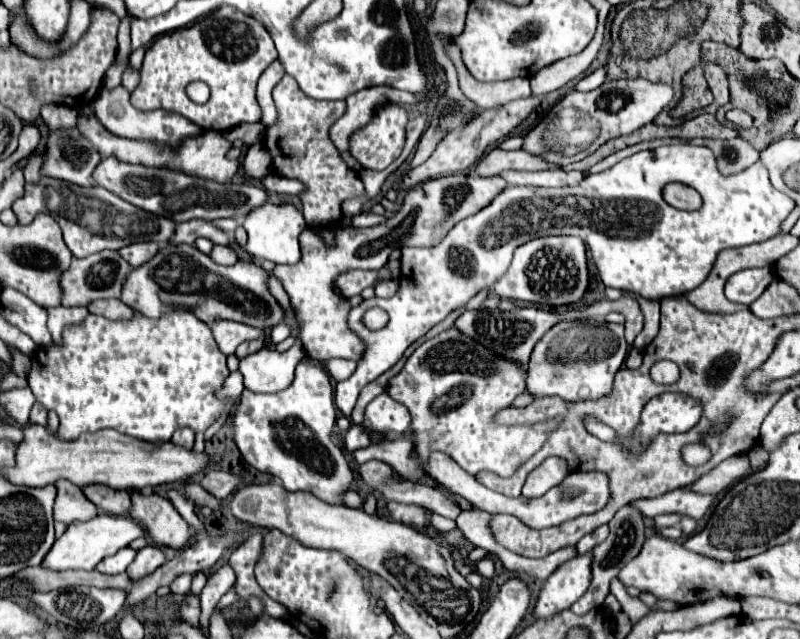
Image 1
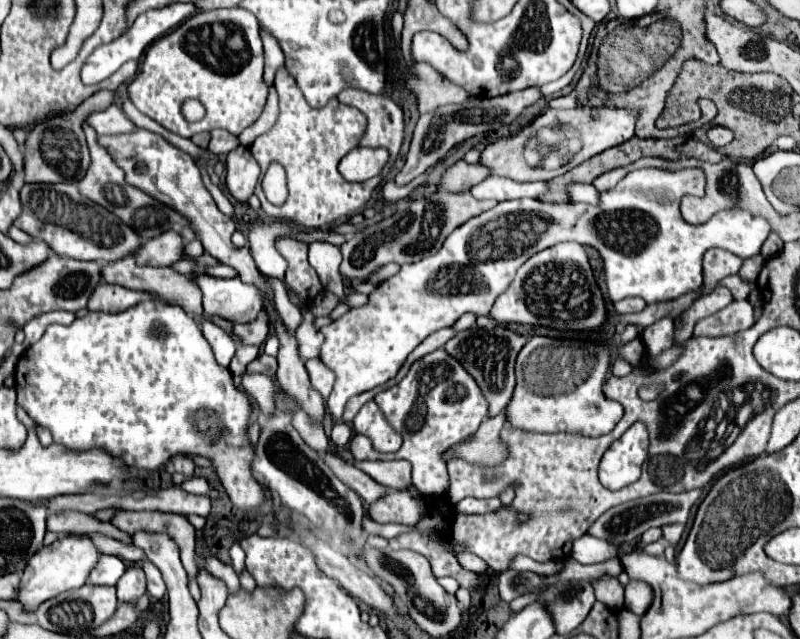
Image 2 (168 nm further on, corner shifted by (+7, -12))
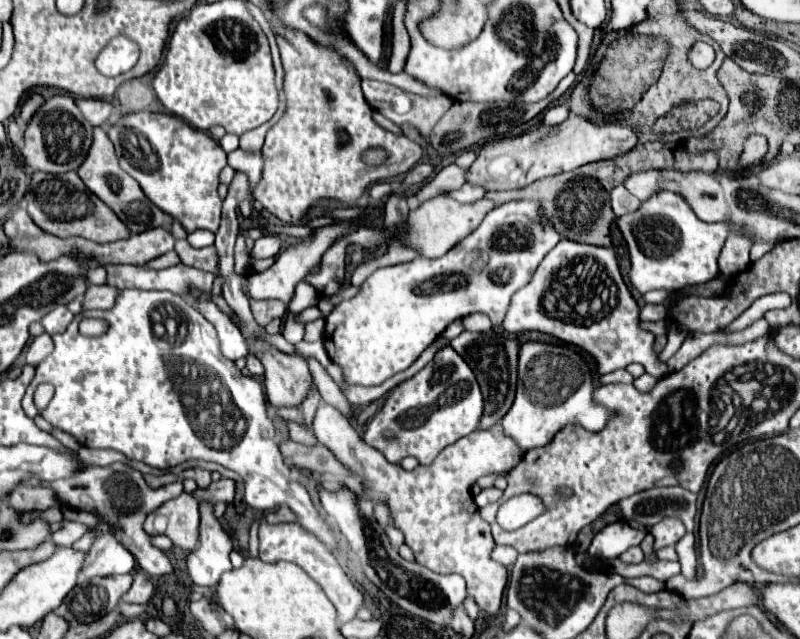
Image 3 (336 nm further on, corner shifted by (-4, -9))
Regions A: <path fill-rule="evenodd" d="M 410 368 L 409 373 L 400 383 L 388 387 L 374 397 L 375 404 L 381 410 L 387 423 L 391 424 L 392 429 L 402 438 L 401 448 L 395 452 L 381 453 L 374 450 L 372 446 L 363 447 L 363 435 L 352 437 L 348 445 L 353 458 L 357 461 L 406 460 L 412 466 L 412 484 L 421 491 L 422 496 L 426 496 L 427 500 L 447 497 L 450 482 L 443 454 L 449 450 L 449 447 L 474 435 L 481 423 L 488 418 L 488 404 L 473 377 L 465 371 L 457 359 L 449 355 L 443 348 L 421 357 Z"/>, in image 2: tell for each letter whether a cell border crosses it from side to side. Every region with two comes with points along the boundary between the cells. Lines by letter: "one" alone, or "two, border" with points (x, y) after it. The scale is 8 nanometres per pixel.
A: one

